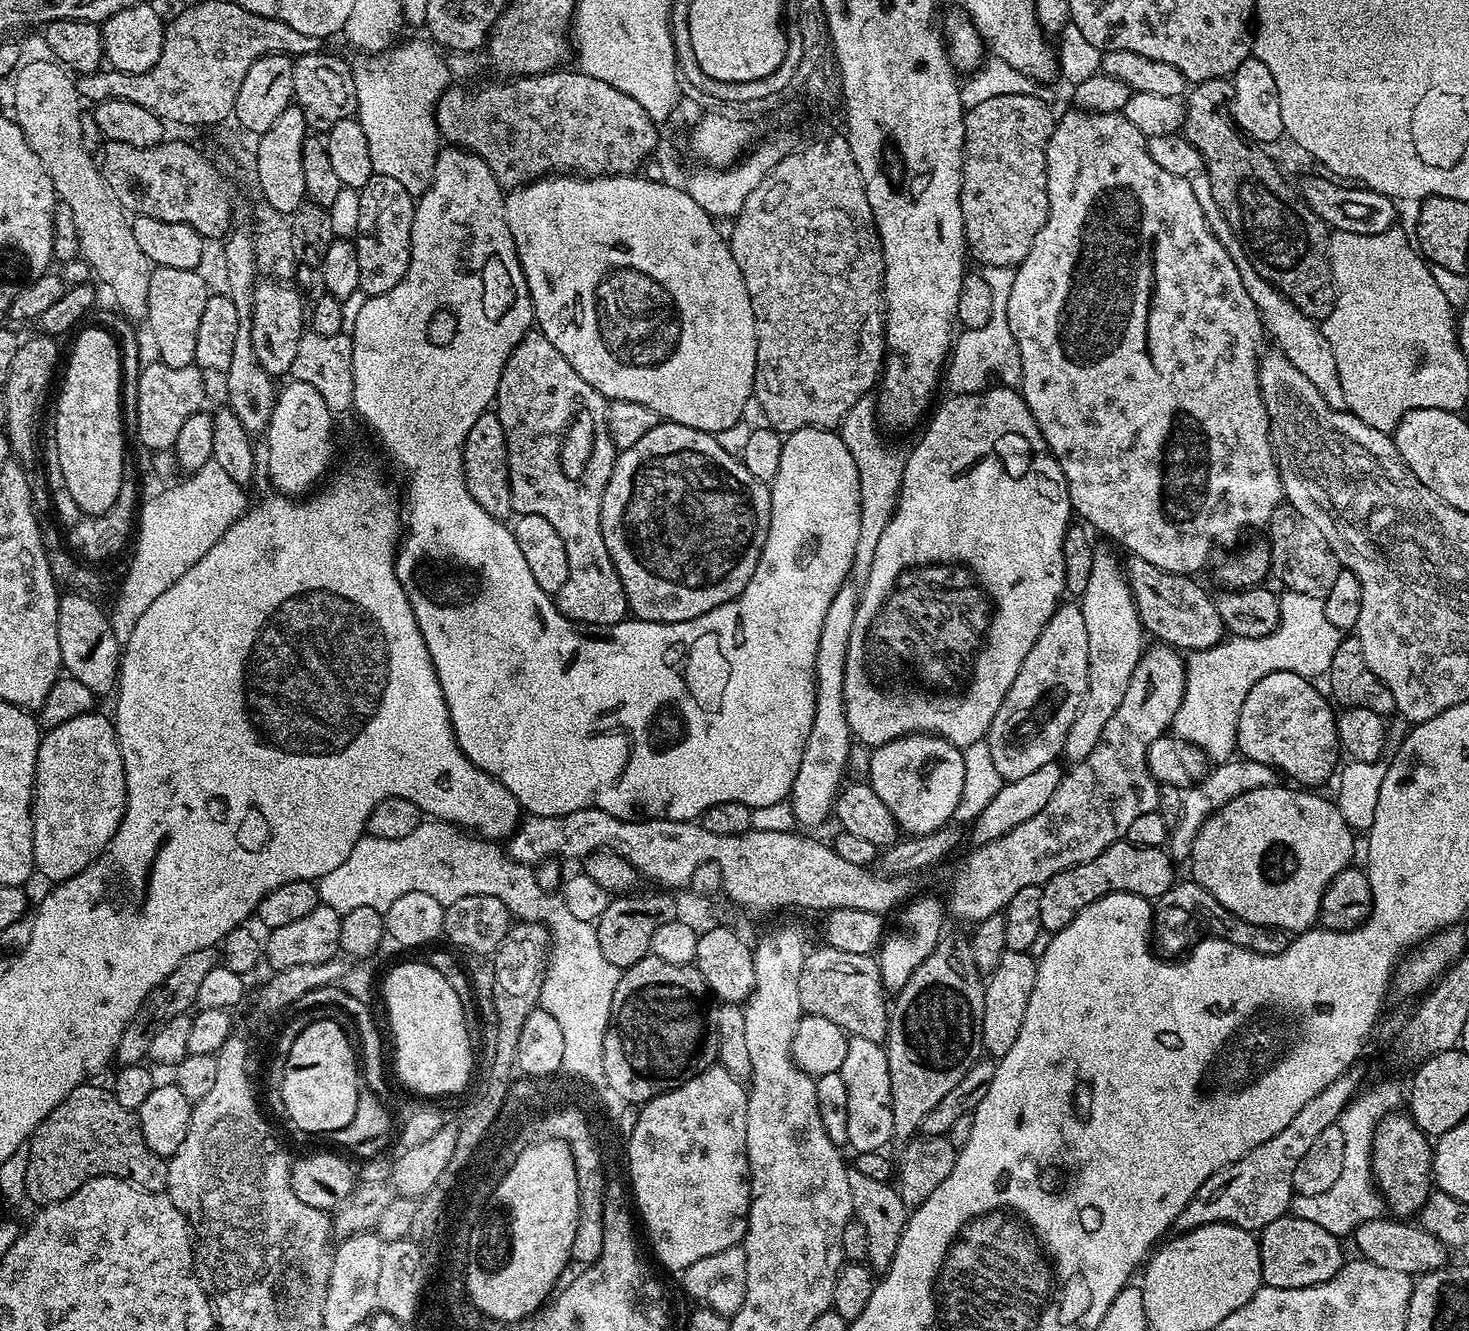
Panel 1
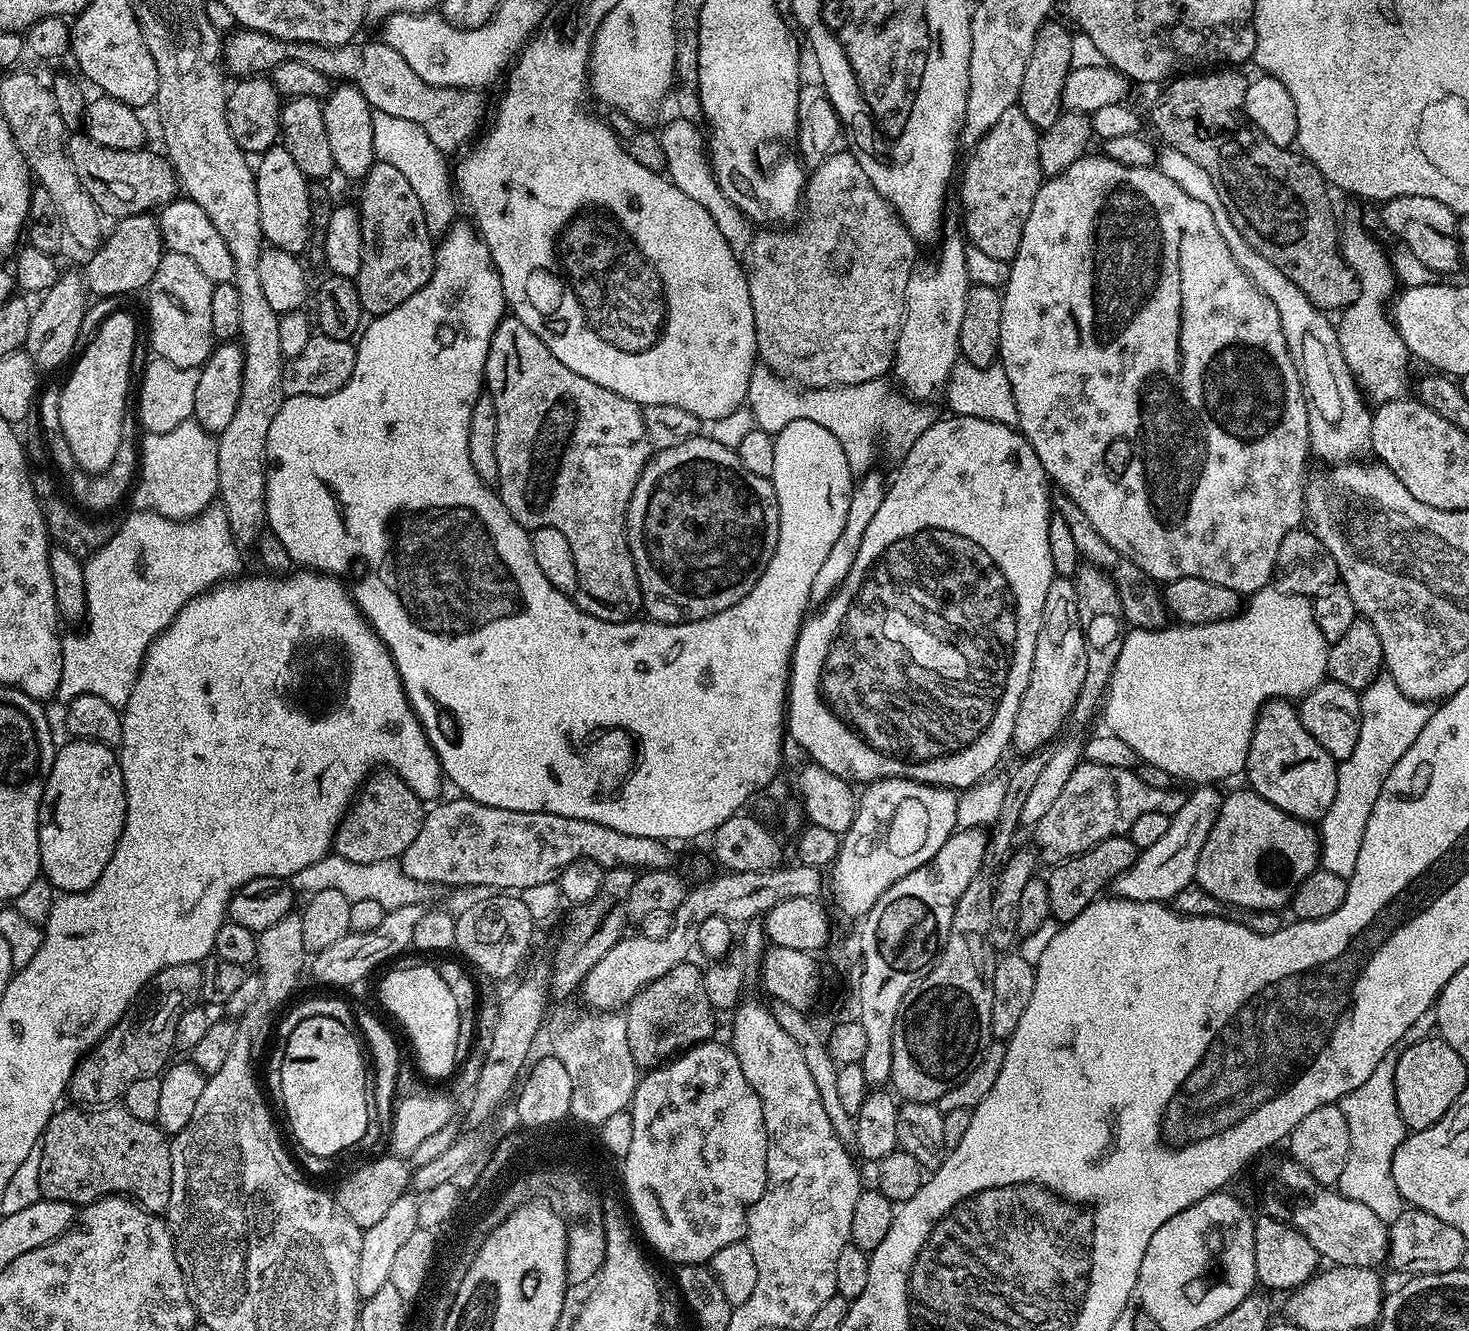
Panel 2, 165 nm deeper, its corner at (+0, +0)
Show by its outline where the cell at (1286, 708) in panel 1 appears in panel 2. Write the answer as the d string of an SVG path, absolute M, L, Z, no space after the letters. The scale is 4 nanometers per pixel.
M1277 698L1262 705L1260 713L1256 716L1256 725L1252 731L1250 750L1246 758L1244 772L1250 783L1251 791L1256 792L1266 802L1278 806L1291 816L1297 816L1300 820L1318 822L1330 810L1330 802L1334 802L1334 790L1338 790L1338 778L1336 769L1338 761L1320 745L1314 737L1302 726L1300 713L1295 703L1284 698Z

